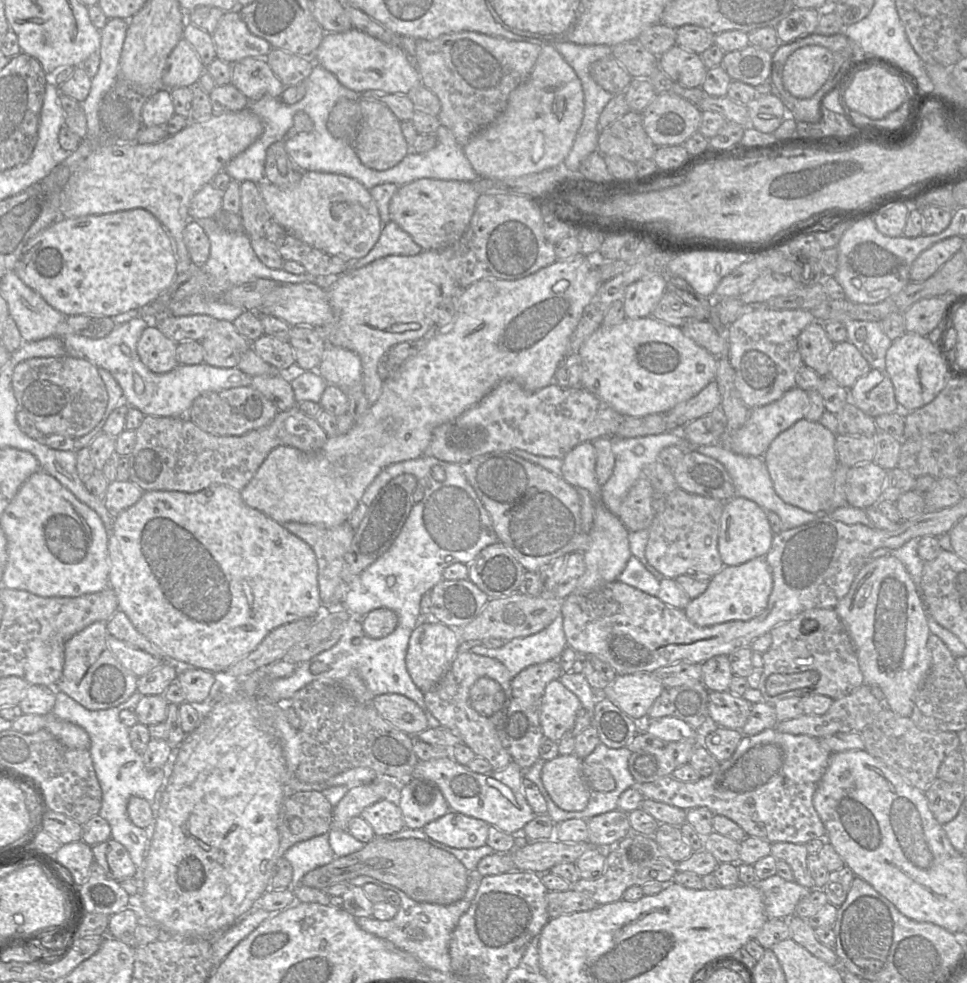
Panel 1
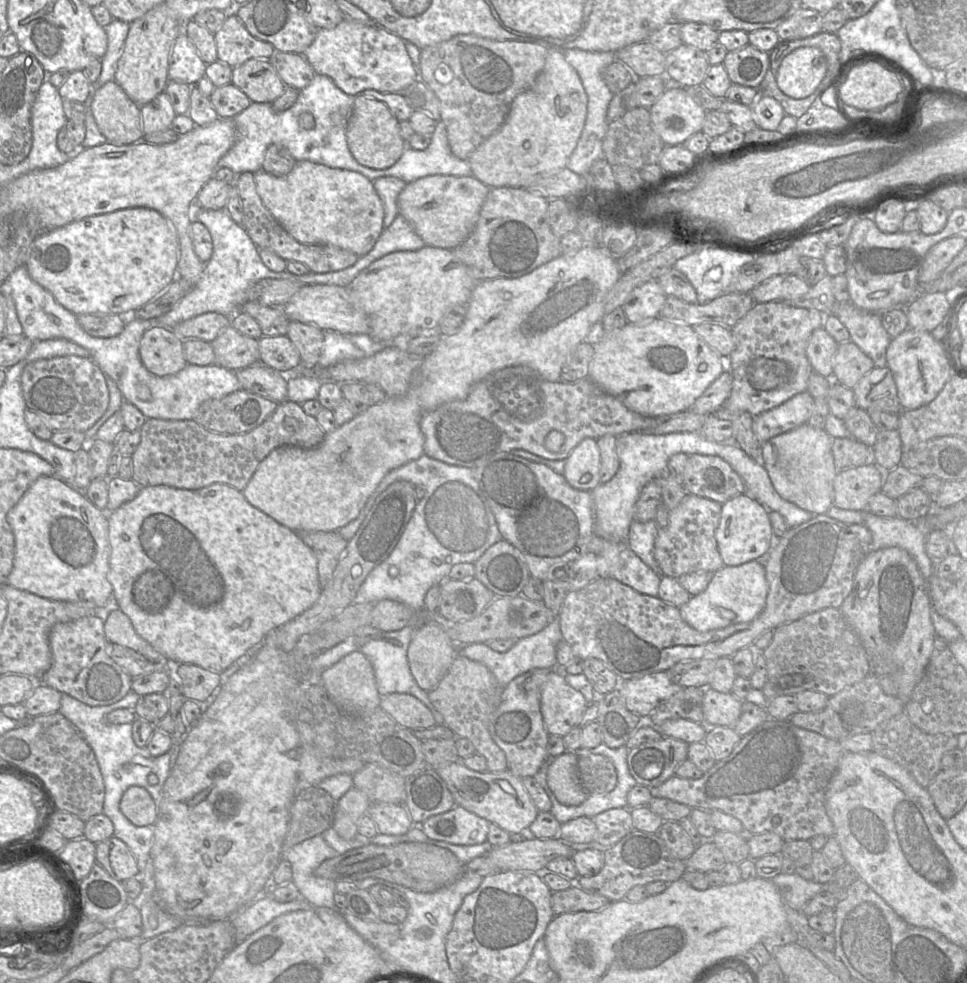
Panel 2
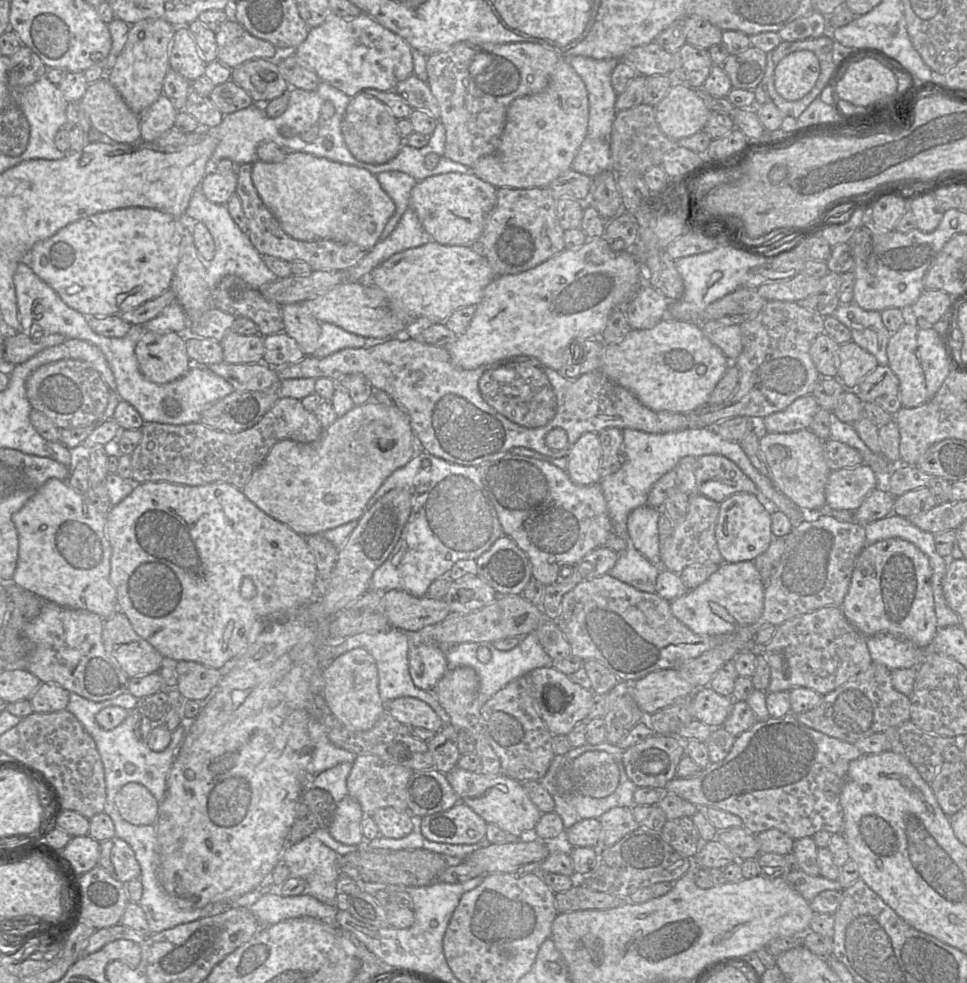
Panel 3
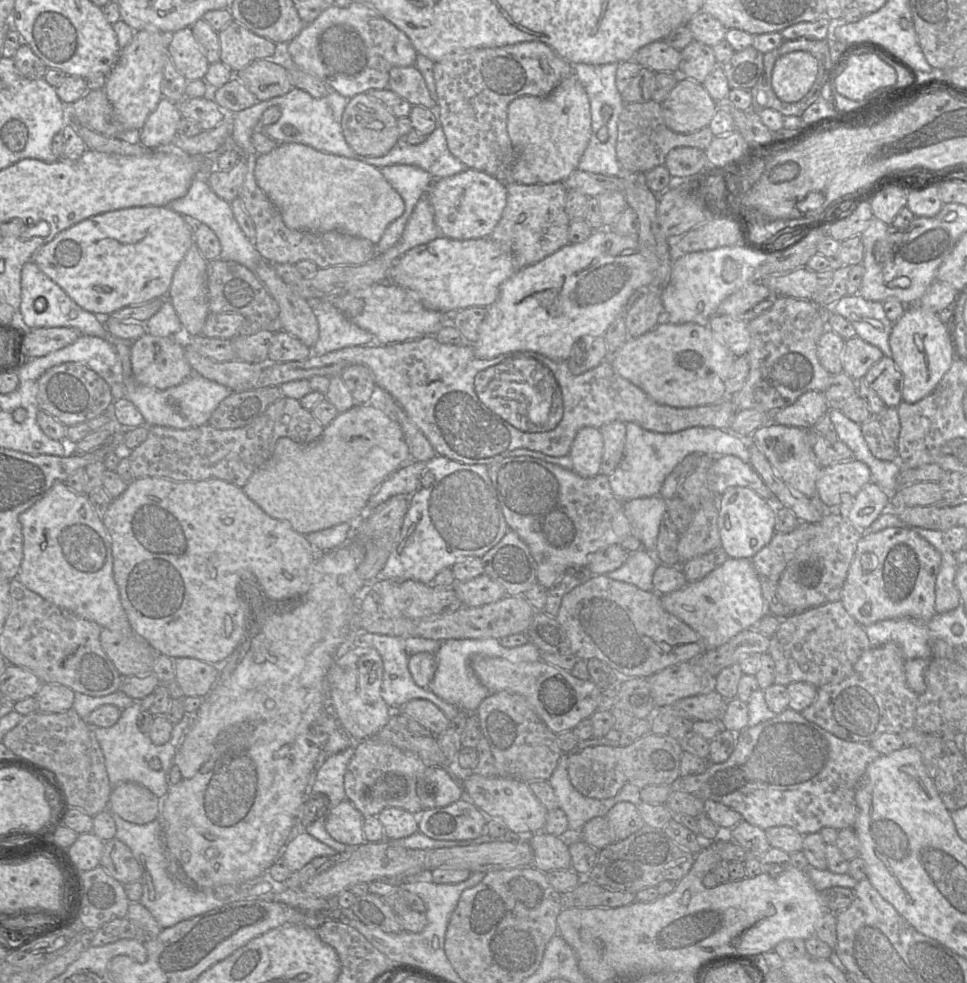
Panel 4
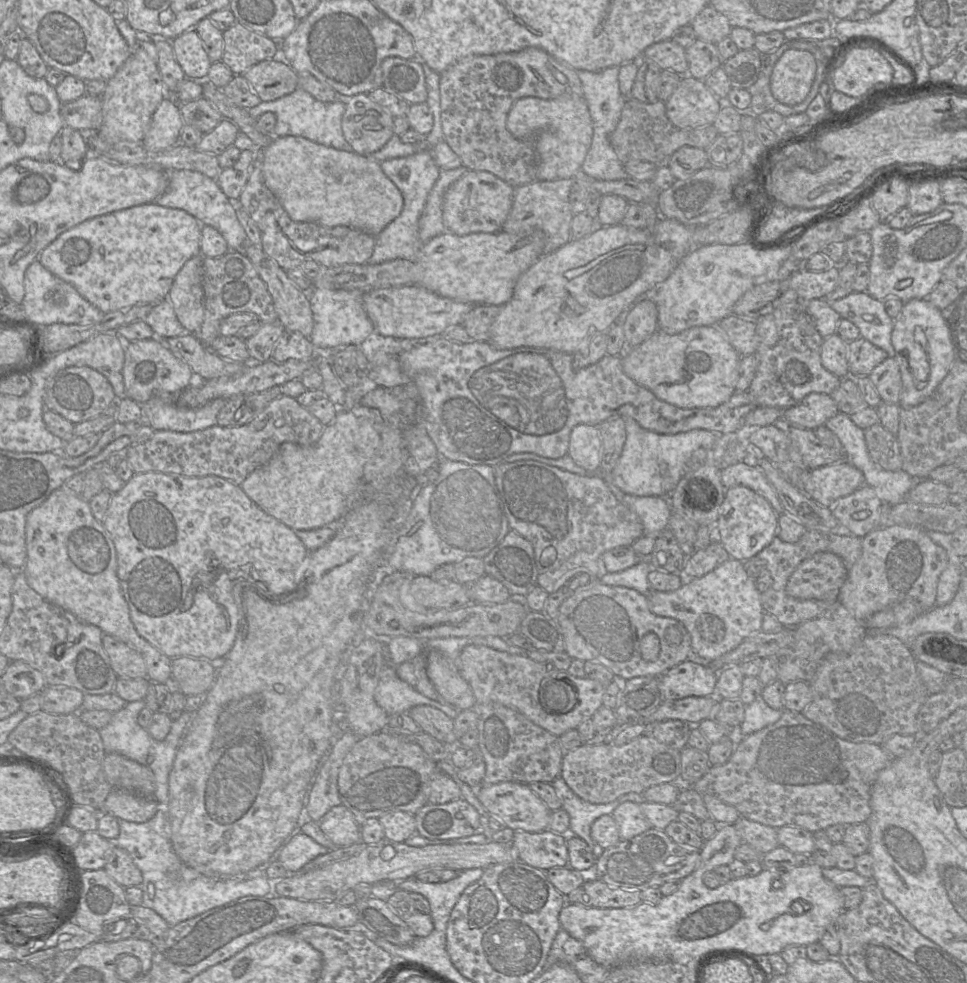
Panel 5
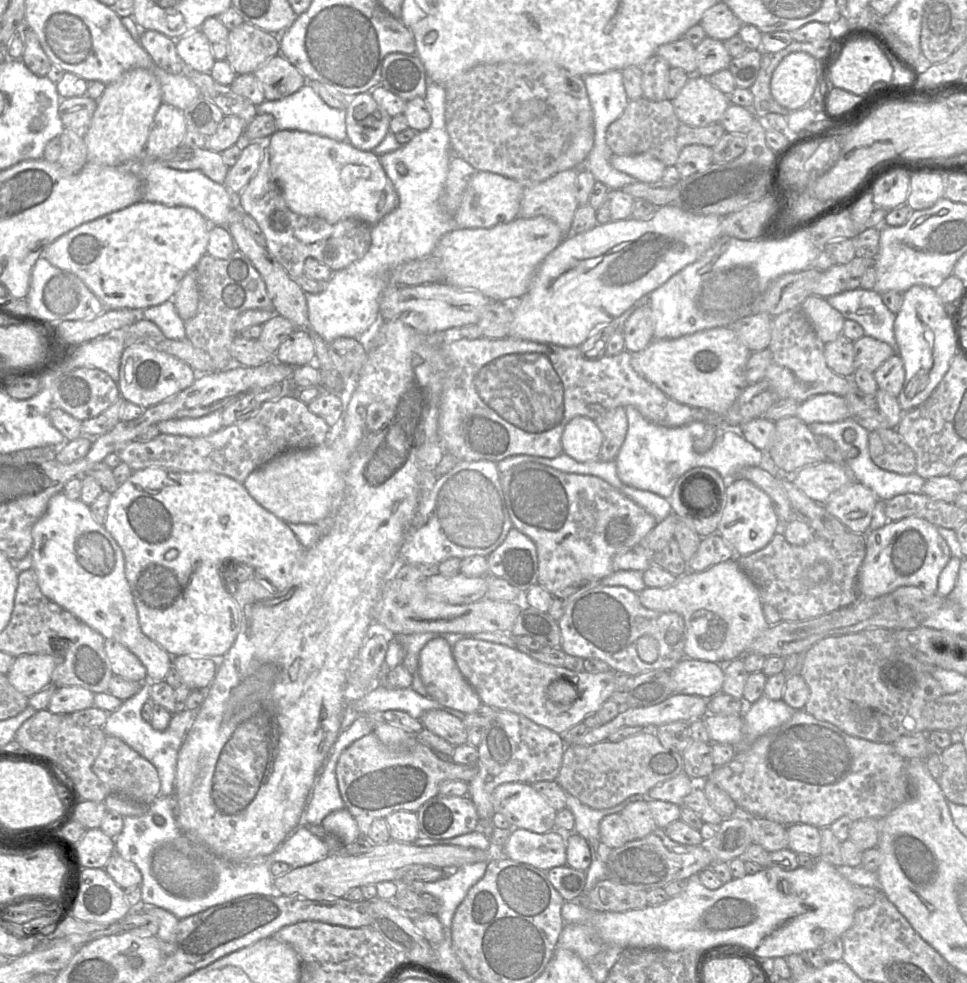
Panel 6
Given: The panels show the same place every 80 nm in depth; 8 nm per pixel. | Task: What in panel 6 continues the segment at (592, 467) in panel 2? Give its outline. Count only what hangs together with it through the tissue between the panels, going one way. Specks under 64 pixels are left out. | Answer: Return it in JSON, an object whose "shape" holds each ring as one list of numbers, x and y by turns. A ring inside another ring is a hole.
{"shape":[[576,416,564,427,561,444,563,452,578,462,590,462,599,458,603,435,595,421]]}

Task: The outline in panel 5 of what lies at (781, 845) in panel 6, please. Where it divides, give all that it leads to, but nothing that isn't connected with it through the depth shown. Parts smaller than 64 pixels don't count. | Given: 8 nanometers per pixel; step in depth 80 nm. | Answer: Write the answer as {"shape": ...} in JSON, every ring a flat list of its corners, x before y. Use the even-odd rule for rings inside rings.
{"shape":[[745,818,733,824,743,843,747,843,762,854,779,847,777,828,766,826]]}

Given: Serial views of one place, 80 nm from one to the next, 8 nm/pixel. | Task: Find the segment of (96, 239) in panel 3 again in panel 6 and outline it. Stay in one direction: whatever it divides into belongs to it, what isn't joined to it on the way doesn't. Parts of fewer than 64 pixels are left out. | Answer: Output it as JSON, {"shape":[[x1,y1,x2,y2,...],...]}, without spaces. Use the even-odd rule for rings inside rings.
{"shape":[[145,200,81,224,52,242,42,256,53,266,78,276,106,309,146,309,171,300,183,277,207,253,211,224,197,210]]}

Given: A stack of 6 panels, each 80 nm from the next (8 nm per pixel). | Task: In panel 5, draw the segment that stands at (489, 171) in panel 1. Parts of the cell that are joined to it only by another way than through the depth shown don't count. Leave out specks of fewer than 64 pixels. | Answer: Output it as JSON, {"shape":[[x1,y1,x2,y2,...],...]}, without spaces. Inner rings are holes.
{"shape":[[575,94,549,100,538,97,520,98,508,113,506,127,517,139,534,138,536,180,539,181,573,179,581,171,593,138,593,121,585,98]]}

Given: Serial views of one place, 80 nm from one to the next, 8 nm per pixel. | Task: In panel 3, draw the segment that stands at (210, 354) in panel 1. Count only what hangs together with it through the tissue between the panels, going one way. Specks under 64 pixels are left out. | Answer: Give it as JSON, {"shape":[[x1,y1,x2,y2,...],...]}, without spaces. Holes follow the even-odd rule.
{"shape":[[231,329,220,341,223,361,230,364,259,363,264,356,263,341,261,334,246,336]]}

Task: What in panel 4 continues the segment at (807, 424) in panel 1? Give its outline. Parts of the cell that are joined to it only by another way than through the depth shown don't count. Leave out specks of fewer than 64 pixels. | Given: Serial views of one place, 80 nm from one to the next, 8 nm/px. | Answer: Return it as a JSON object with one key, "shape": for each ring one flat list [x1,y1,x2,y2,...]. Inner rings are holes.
{"shape":[[768,423,750,437,765,455,778,476,792,489,817,503,816,480,821,466,816,461,809,443,809,430]]}

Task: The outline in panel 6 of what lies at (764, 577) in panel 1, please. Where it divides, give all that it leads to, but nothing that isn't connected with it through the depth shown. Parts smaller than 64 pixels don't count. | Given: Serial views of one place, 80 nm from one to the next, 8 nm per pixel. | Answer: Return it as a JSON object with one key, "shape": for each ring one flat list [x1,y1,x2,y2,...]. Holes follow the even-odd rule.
{"shape":[[735,558,720,562,701,572,687,571,674,584,665,588,645,587,638,593,638,597,647,609,675,612,683,617,686,637,685,658,725,665,734,659,741,658,755,638,770,627,764,617,762,601,756,586]]}

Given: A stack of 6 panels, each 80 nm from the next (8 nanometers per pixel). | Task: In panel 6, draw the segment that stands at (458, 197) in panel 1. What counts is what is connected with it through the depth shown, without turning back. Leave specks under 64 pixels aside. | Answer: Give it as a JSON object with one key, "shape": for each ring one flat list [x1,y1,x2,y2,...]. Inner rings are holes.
{"shape":[[477,171,468,182,461,204,452,217,454,227,491,228,511,222,519,215,524,189,511,178,488,171]]}

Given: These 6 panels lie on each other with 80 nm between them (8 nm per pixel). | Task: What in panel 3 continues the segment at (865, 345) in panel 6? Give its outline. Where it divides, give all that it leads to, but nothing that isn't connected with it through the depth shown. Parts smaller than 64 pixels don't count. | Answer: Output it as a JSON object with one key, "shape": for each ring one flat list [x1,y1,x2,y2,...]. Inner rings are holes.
{"shape":[[850,341,839,347,837,378,846,390,855,390,878,365,874,355]]}

